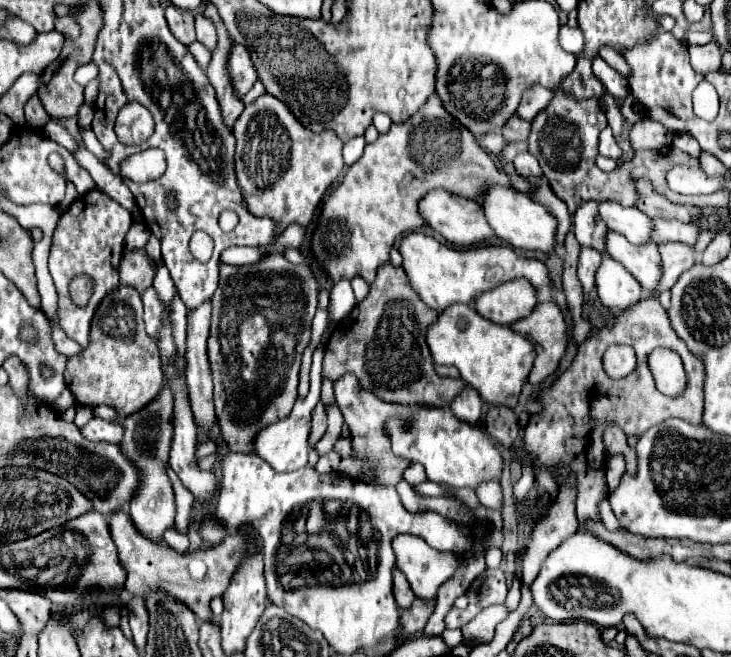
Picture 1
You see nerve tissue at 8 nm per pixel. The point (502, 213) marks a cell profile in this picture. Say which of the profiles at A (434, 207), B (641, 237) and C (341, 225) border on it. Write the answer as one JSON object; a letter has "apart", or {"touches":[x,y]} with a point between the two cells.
{"A":{"touches":[486,217]},"B":"apart","C":{"touches":[492,186]}}

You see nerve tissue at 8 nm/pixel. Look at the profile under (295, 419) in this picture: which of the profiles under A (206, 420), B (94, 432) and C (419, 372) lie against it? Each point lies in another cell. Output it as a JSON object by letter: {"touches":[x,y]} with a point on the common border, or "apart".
{"A":"apart","B":"apart","C":{"touches":[321,371]}}

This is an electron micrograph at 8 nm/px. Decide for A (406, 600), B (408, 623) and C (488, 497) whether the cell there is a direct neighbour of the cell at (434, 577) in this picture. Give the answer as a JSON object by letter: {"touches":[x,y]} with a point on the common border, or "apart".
{"A":{"touches":[406,579]},"B":{"touches":[425,599]},"C":"apart"}

